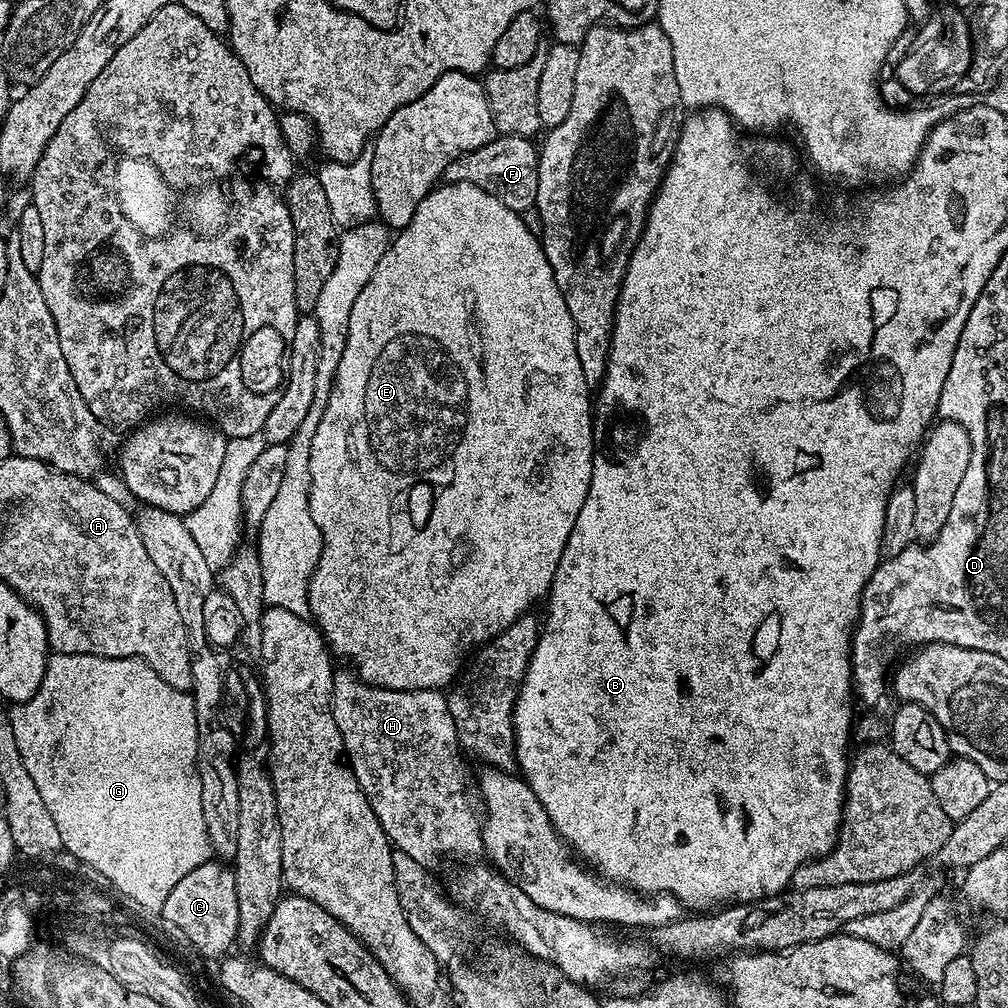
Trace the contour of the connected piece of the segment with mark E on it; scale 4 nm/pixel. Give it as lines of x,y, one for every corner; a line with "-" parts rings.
470,182
441,183
428,192
426,198
422,198
422,202
418,202
418,210
414,210
414,218
410,218
407,226
399,229
391,237
386,254
382,254
382,262
374,266
374,274
370,282
366,282
366,286
362,286
362,294
354,298
354,310
350,310
350,326
346,334
346,350
342,350
342,362
338,362
330,398
326,402
326,410
322,410
322,422
318,422
318,430
314,430
314,446
310,446
310,514
314,514
314,522
318,522
318,530
324,539
324,545
322,554
318,558
318,566
310,578
308,610
316,627
324,635
329,653
336,658
345,656
353,664
349,665
355,669
361,680
365,680
367,684
375,684
378,688
447,689
459,677
466,661
480,645
494,639
499,632
506,630
506,626
510,626
520,616
531,613
532,604
538,603
539,600
541,603
547,597
548,590
552,587
554,570
558,570
558,562
562,558
562,550
566,550
570,530
574,530
578,510
582,510
582,502
586,502
595,453
594,400
590,395
586,374
582,374
582,362
578,362
574,318
570,318
566,298
562,298
562,290
558,290
558,282
554,282
554,270
544,253
541,237
530,234
530,230
526,230
526,222
522,222
520,213
510,210
510,206
506,206
486,190

